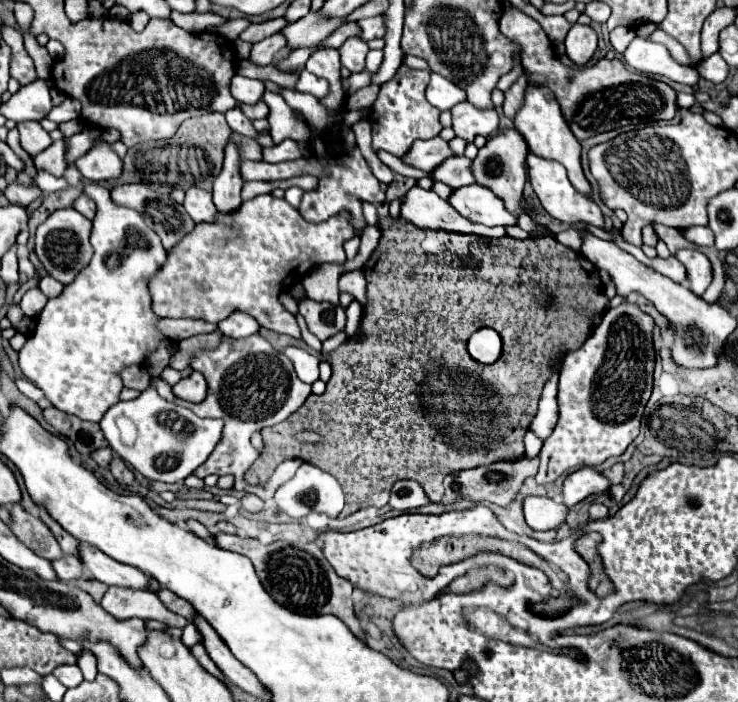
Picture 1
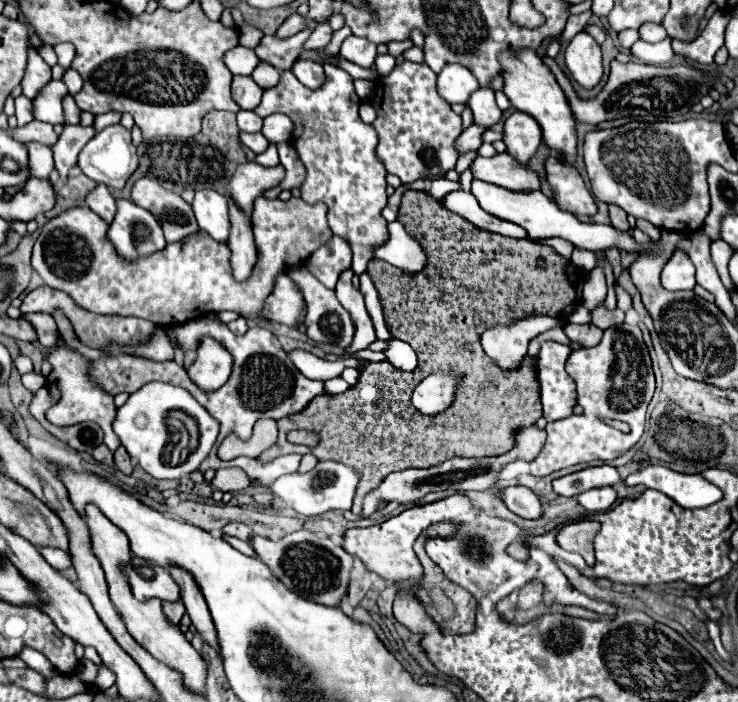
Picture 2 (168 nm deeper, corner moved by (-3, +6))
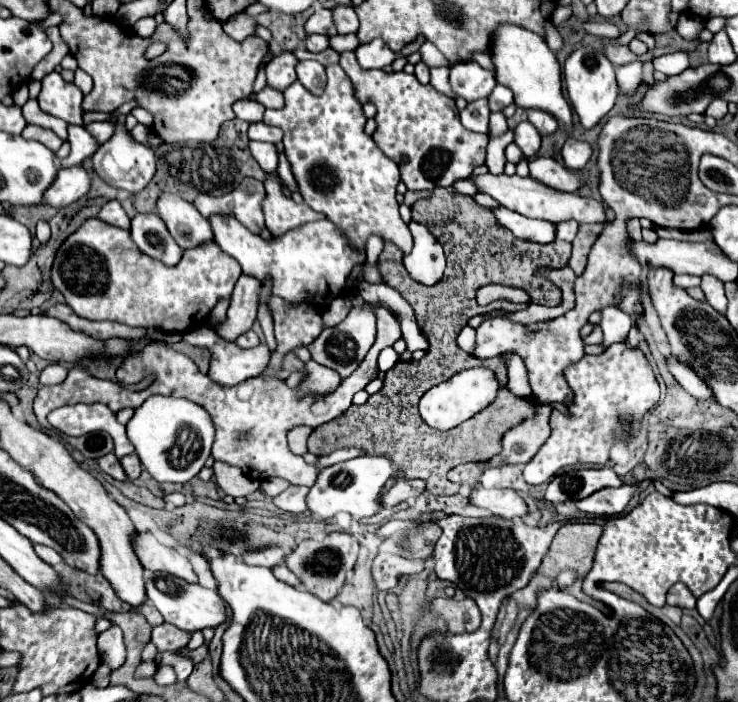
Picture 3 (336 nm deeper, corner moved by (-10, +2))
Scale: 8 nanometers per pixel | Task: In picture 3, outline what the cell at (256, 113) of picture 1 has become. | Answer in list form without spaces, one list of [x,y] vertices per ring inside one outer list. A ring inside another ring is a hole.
[[[339,65],[327,67],[327,87],[321,97],[309,93],[299,81],[291,83],[283,93],[285,107],[267,109],[263,123],[283,129],[285,155],[305,203],[325,213],[355,249],[365,249],[367,239],[377,235],[409,253],[413,245],[411,231],[401,221],[395,199],[395,187],[401,181],[399,167],[365,133],[367,117],[345,71]]]

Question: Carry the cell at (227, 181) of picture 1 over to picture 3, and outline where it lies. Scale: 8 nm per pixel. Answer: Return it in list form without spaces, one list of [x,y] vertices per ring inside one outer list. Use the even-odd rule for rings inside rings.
[[[245,273],[235,283],[231,305],[227,311],[227,321],[217,329],[227,341],[235,341],[241,333],[249,331],[255,317],[257,317],[257,303],[259,303],[259,281],[255,277],[245,277]]]

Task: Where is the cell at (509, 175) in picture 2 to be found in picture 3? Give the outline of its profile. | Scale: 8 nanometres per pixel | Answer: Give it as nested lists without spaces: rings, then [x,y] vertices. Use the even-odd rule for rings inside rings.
[[[531,157],[529,159],[529,177],[535,181],[559,189],[559,191],[577,191],[585,177],[579,171],[569,171],[563,163],[557,163],[551,157]]]

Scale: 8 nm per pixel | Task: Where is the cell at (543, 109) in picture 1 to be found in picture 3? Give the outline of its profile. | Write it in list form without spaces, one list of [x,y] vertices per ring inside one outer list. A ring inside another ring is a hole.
[[[505,23],[493,35],[491,59],[497,69],[497,83],[513,91],[517,107],[543,109],[545,113],[551,113],[561,123],[561,127],[567,131],[573,129],[573,111],[561,91],[561,65],[543,37],[533,31],[519,29],[517,25]]]

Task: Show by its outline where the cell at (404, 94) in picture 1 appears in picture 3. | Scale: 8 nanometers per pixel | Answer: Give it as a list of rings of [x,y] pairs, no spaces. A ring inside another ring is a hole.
[[[341,53],[339,65],[349,75],[359,99],[369,99],[377,107],[377,129],[373,133],[379,149],[393,159],[401,169],[401,179],[409,191],[423,191],[435,187],[451,187],[455,181],[465,179],[477,165],[485,163],[485,147],[489,137],[465,129],[459,121],[455,101],[443,97],[431,85],[419,83],[411,73],[365,71],[359,67],[355,53]]]

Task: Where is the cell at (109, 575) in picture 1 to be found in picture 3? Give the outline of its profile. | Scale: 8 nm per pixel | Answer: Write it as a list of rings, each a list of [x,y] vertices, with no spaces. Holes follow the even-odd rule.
[[[153,573],[153,579],[145,583],[145,591],[149,601],[163,615],[163,619],[183,631],[201,631],[205,627],[217,627],[227,619],[227,609],[217,591],[205,589],[201,585],[191,585],[187,581],[181,581],[179,577],[171,577],[167,573]]]

